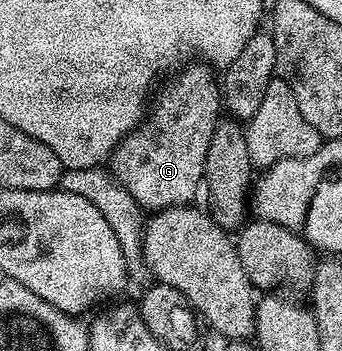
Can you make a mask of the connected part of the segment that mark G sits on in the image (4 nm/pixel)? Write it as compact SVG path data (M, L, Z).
M188 63L176 80L154 93L155 101L153 96L143 121L109 157L111 176L148 213L190 205L194 201L191 199L201 192L209 138L213 138L213 130L221 119L221 84L216 73L214 76L210 71L214 72L206 63Z

